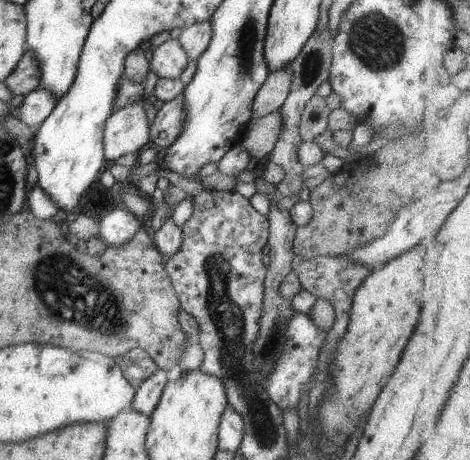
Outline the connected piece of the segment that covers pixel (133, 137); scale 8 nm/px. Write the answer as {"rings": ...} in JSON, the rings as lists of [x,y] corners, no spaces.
{"rings":[[[142,100],[124,104],[114,111],[104,126],[104,153],[107,165],[127,153],[138,154],[144,144],[150,144],[151,111],[144,109]]]}

